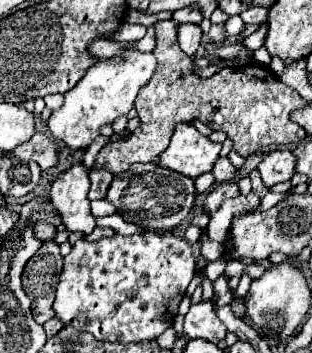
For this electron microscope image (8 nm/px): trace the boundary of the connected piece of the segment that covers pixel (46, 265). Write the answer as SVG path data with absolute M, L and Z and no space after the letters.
M51 240L43 242L23 270L23 290L31 298L31 310L37 324L43 324L55 316L51 304L55 300L61 266L63 256L59 254L59 246Z

